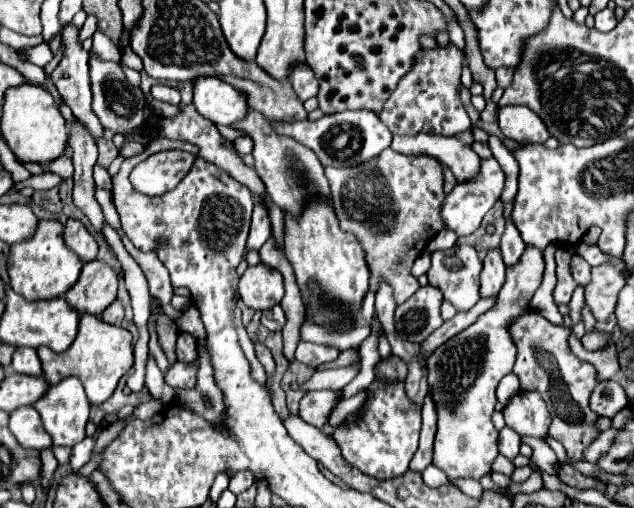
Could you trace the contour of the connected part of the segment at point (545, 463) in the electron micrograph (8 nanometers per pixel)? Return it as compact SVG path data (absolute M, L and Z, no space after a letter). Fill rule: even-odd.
M524 436L522 437L522 442L530 445L533 449L531 459L536 466L550 475L558 473L560 465L557 456L545 439Z

